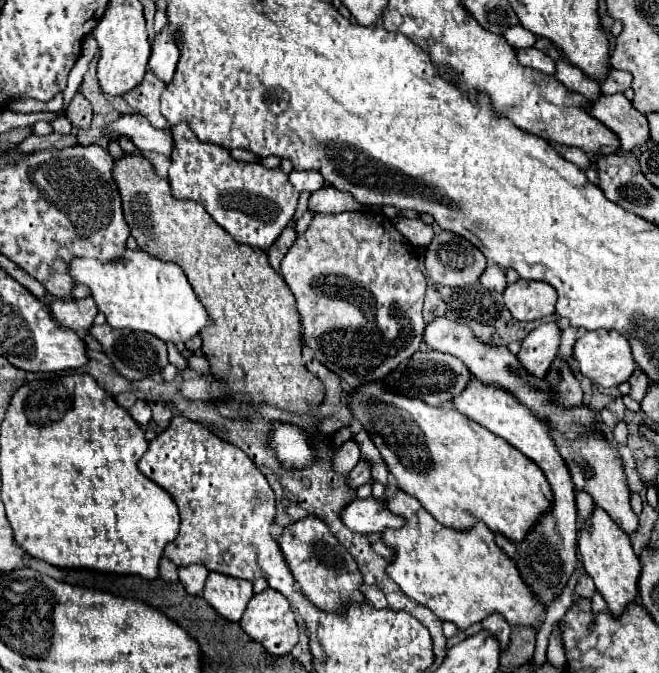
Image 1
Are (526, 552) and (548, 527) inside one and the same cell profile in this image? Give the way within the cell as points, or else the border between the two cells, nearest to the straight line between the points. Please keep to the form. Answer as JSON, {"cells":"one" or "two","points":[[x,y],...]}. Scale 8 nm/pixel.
{"cells":"one","points":[[540,539]]}

